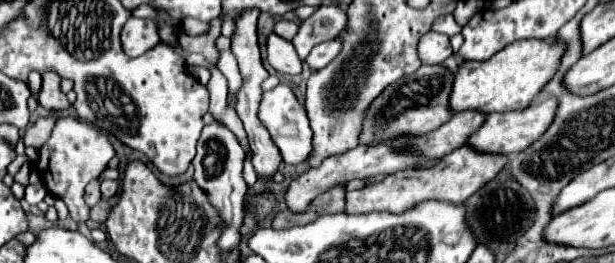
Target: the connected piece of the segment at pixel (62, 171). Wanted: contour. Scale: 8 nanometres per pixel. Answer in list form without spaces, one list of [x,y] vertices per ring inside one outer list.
[[[61,116],[55,122],[51,138],[39,150],[35,168],[41,174],[47,190],[67,204],[69,216],[73,220],[85,222],[89,218],[89,206],[83,200],[83,190],[91,180],[95,180],[107,168],[107,162],[113,156],[115,156],[115,150],[103,130],[99,130],[97,126],[91,126],[89,122],[83,122],[71,116]]]

